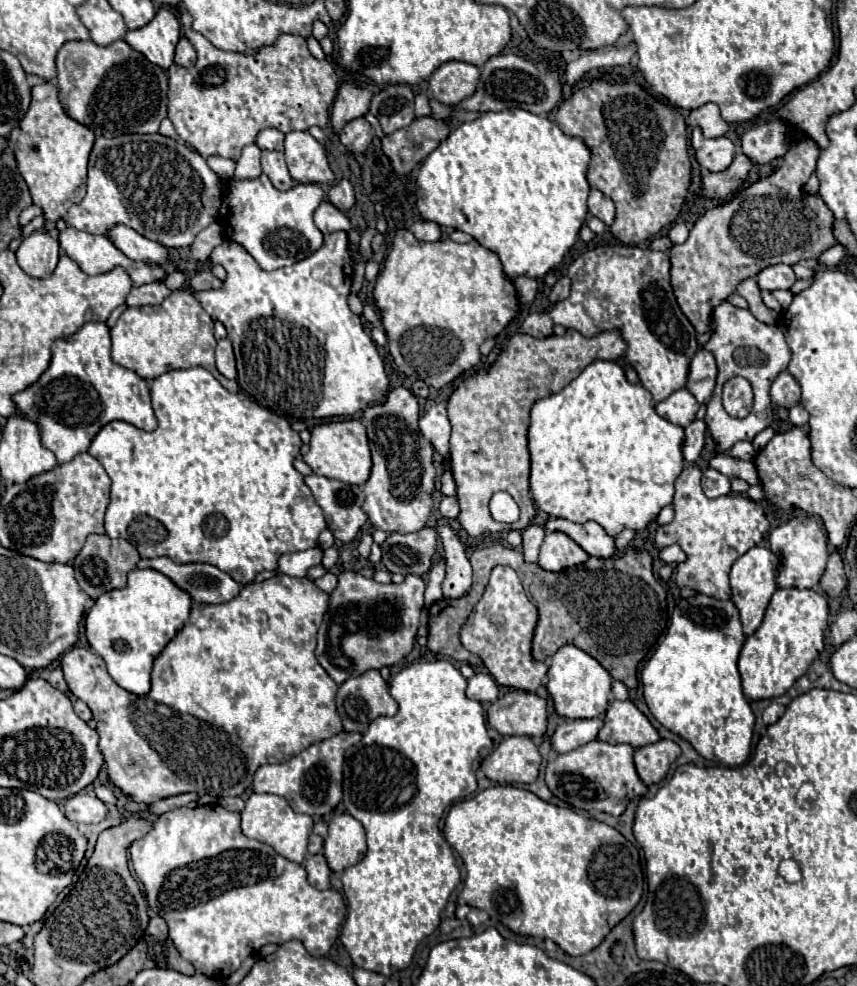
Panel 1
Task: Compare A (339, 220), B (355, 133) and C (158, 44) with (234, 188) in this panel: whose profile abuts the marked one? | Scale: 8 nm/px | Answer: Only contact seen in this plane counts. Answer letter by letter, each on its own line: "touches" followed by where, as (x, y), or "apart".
A: touches (315, 222)
B: apart
C: apart

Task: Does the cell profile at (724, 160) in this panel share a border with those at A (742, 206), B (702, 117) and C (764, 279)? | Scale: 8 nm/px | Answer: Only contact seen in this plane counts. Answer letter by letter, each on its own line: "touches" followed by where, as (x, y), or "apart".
A: apart
B: touches (704, 135)
C: apart

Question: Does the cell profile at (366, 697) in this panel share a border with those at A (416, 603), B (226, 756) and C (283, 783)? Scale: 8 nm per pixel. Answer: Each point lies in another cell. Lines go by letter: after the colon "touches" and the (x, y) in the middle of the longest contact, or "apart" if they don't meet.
A: touches (359, 675)
B: touches (337, 710)
C: touches (352, 731)

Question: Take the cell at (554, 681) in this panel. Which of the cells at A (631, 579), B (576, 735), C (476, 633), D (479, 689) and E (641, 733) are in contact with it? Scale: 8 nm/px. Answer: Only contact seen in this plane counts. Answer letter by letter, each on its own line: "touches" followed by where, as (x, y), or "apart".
A: touches (587, 653)
B: touches (582, 718)
C: touches (547, 672)
D: apart
E: touches (607, 708)

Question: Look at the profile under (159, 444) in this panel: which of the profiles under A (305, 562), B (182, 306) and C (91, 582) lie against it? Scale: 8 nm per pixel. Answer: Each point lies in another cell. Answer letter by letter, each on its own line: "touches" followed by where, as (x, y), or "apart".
A: touches (292, 553)
B: touches (205, 369)
C: touches (127, 541)

